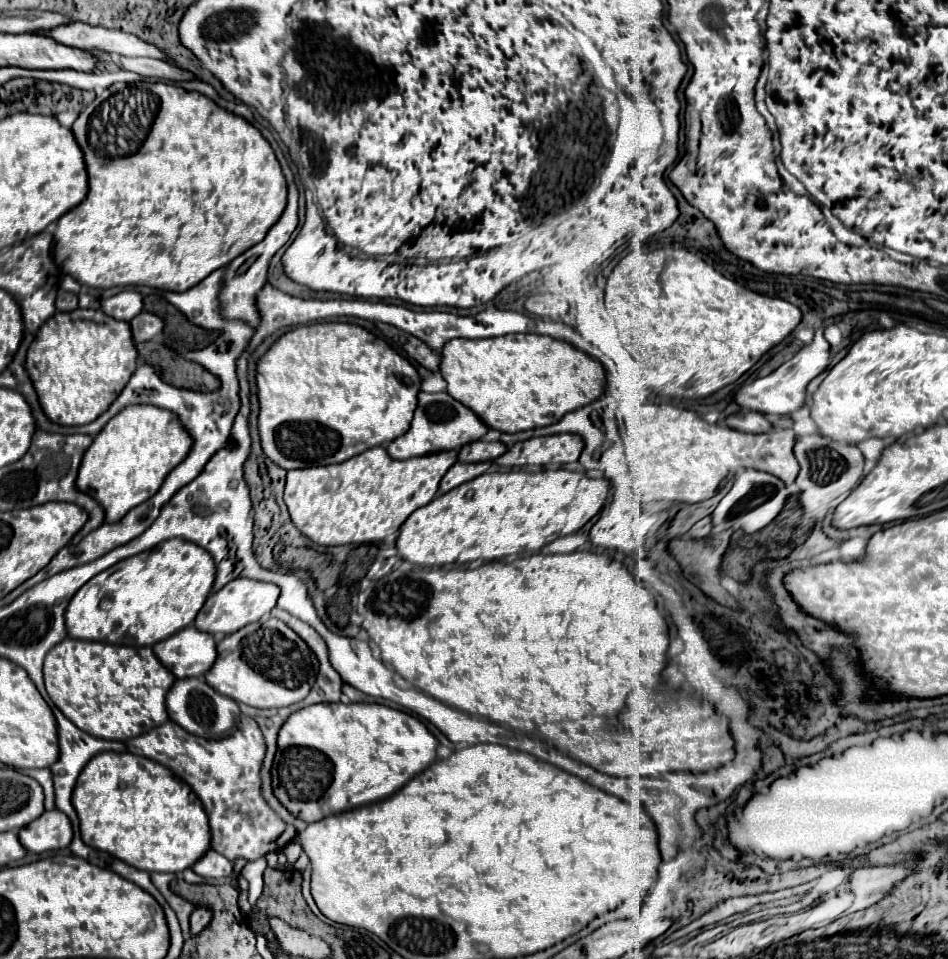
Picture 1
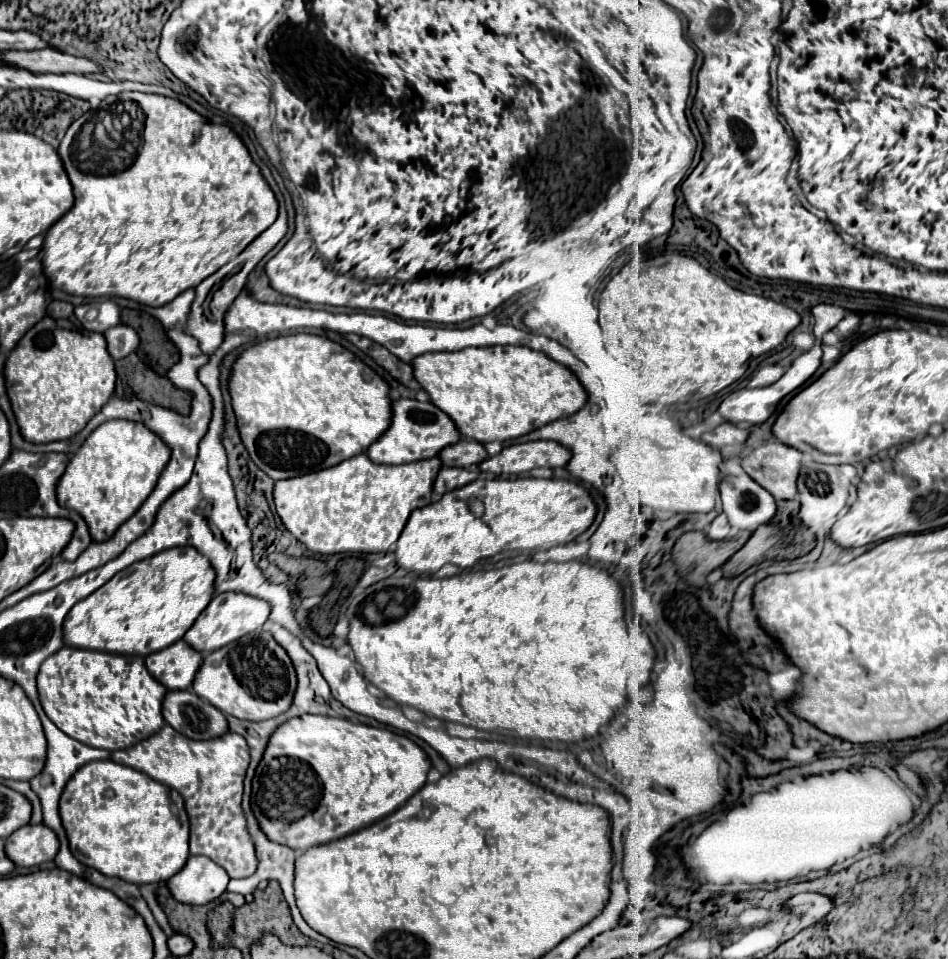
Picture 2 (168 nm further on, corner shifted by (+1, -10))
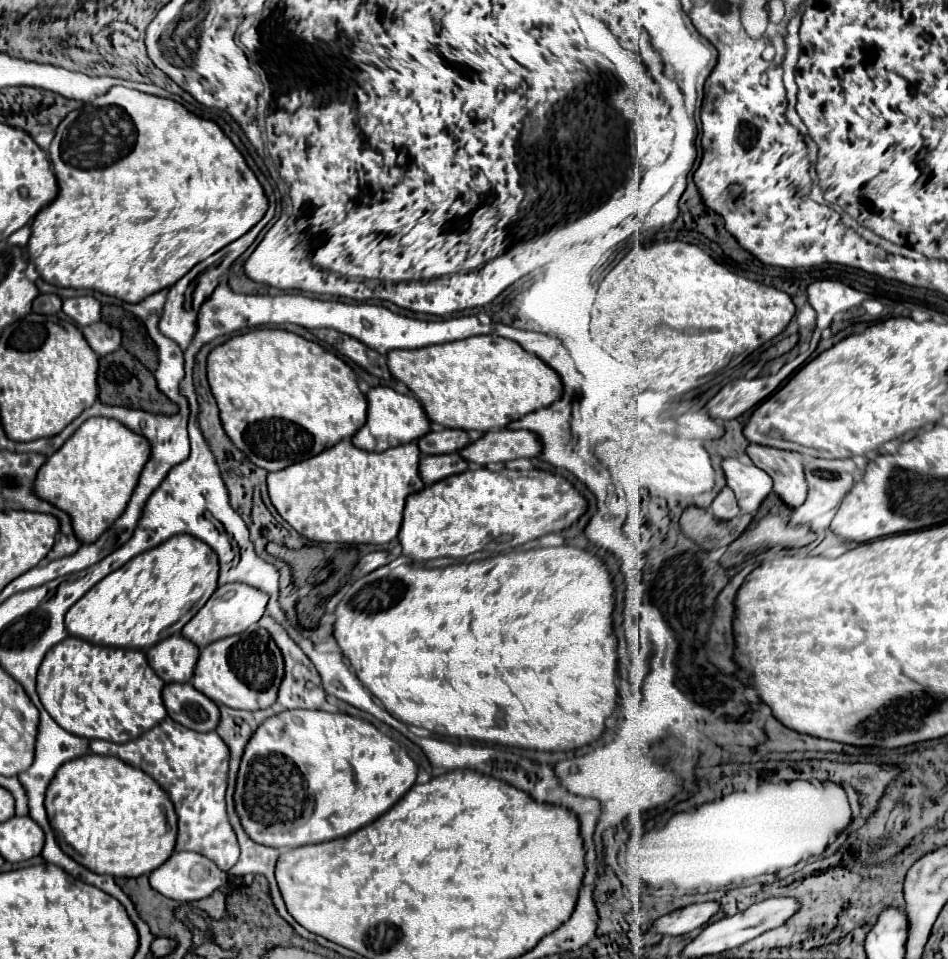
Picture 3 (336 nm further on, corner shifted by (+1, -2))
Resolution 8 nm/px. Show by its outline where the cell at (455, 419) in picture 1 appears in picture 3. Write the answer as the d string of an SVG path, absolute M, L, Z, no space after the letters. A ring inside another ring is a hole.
M380 386L380 388L372 388L366 398L368 398L368 420L352 438L354 446L358 446L362 450L382 452L382 450L388 450L390 446L394 448L394 446L402 446L402 444L410 444L410 442L420 440L422 436L426 436L432 430L430 418L426 416L420 400L414 396L398 394L392 388Z

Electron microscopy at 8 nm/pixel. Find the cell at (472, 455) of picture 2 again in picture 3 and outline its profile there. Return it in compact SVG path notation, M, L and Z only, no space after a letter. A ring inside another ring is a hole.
M436 430L418 440L422 454L452 454L470 444L470 436L464 430Z

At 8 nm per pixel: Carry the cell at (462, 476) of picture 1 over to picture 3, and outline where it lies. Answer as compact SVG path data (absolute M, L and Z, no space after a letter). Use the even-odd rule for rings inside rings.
M440 454L440 456L422 456L420 476L426 486L436 484L454 474L462 474L468 470L468 462L458 454Z

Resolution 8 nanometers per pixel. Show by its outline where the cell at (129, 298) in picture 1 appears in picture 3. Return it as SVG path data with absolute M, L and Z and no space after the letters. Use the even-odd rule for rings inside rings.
M80 296L80 298L68 298L64 300L62 310L76 320L78 326L94 324L102 318L102 304L94 296Z

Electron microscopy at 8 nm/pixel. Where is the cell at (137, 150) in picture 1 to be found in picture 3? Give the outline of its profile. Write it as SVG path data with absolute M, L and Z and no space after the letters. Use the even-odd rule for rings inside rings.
M114 86L110 92L96 96L92 102L86 102L84 106L70 112L58 126L52 146L50 146L50 164L54 168L54 174L58 178L60 192L56 200L46 206L32 222L32 236L28 240L28 252L30 260L36 264L38 274L42 280L54 286L64 288L84 288L84 290L96 290L108 296L116 296L124 302L142 302L144 298L152 296L154 292L160 292L164 288L170 288L176 284L184 274L188 274L198 262L204 258L216 254L230 242L244 236L250 228L254 228L268 210L268 198L264 194L264 188L260 186L254 172L248 168L244 156L238 152L238 148L232 144L232 140L222 132L222 128L214 120L204 120L192 112L188 112L182 104L144 94L138 90L130 90L124 86Z

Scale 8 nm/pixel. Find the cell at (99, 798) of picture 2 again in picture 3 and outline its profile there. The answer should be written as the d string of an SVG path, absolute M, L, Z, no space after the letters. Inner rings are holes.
M86 754L62 764L62 768L56 772L54 780L48 786L44 806L48 812L50 824L56 832L56 840L60 848L66 854L70 854L76 862L80 862L82 866L98 874L128 876L128 878L152 874L172 856L176 846L178 816L170 796L146 772L142 772L140 768L134 768L132 764L116 756Z

